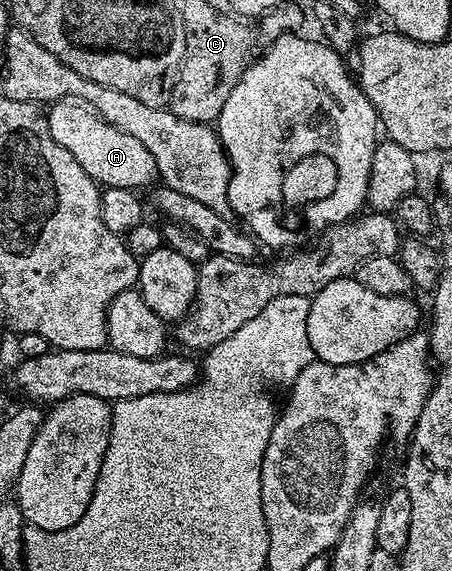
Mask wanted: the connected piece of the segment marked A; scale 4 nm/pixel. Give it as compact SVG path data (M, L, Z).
M58 100L47 112L51 138L87 170L91 179L105 188L127 188L140 190L144 184L158 179L155 158L151 158L151 150L131 138L131 134L123 134L115 126L111 126L98 112L94 112L87 104L75 100Z

